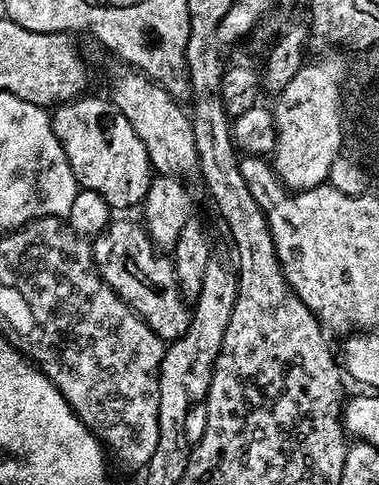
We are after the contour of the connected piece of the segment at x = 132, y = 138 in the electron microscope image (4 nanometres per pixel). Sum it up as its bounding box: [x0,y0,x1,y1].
[51,95,153,210]

